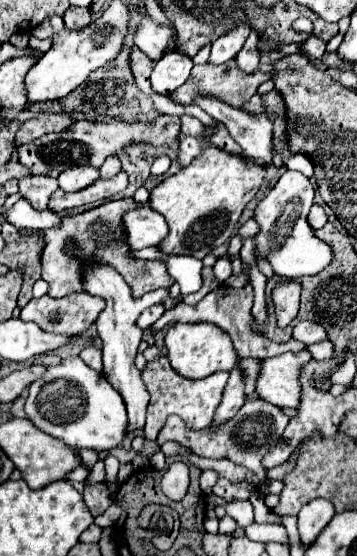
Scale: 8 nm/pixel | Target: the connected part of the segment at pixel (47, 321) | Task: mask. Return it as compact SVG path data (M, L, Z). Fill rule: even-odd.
M87 292L65 298L41 296L29 300L29 304L21 308L21 318L35 322L45 332L81 336L97 320L103 308L105 302Z

